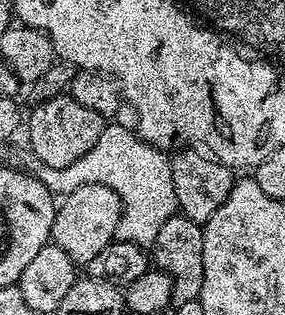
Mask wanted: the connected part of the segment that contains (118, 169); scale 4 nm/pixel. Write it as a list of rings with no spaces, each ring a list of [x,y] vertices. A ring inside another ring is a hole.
[[[107,124],[100,132],[100,140],[80,160],[68,164],[68,168],[48,168],[33,154],[23,153],[21,165],[35,178],[39,178],[51,194],[65,196],[84,184],[104,184],[122,197],[122,219],[117,237],[143,248],[153,247],[156,232],[164,228],[164,220],[179,213],[178,197],[170,158],[139,138],[133,129]],[[26,165],[26,166],[25,166]]]

